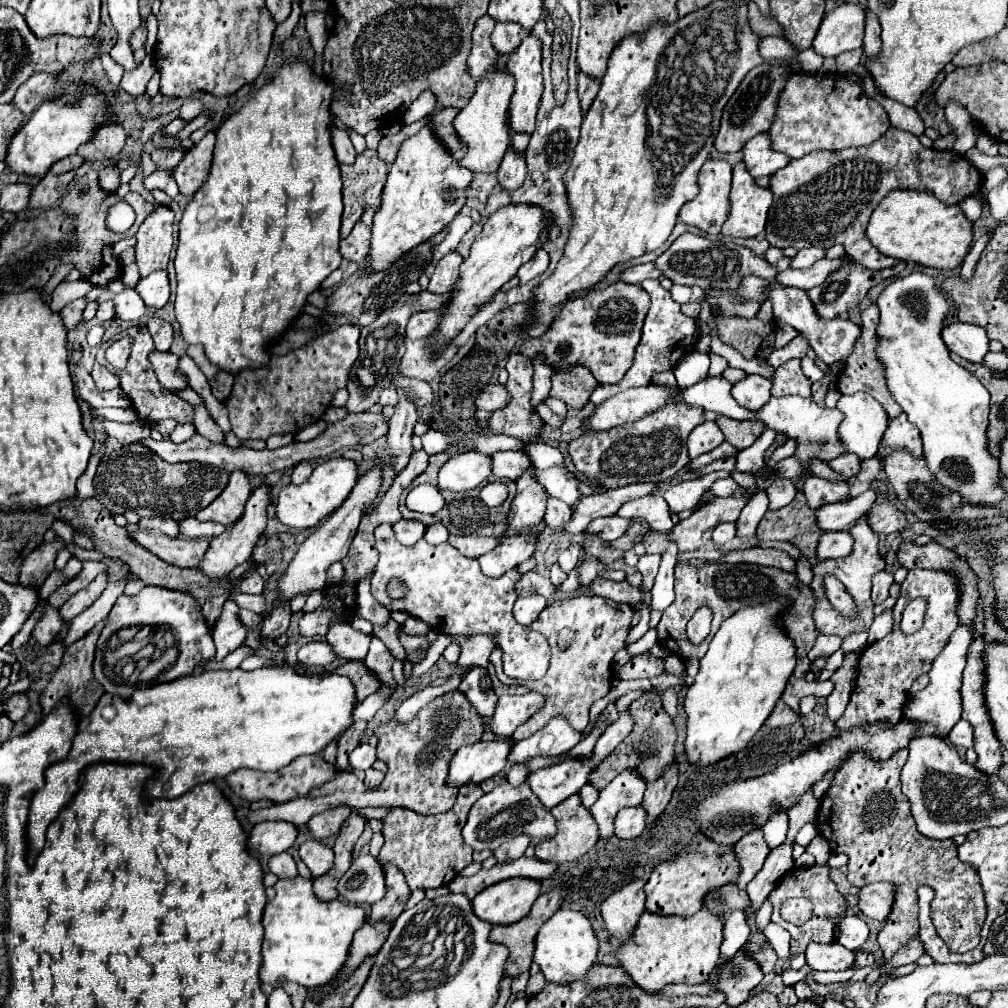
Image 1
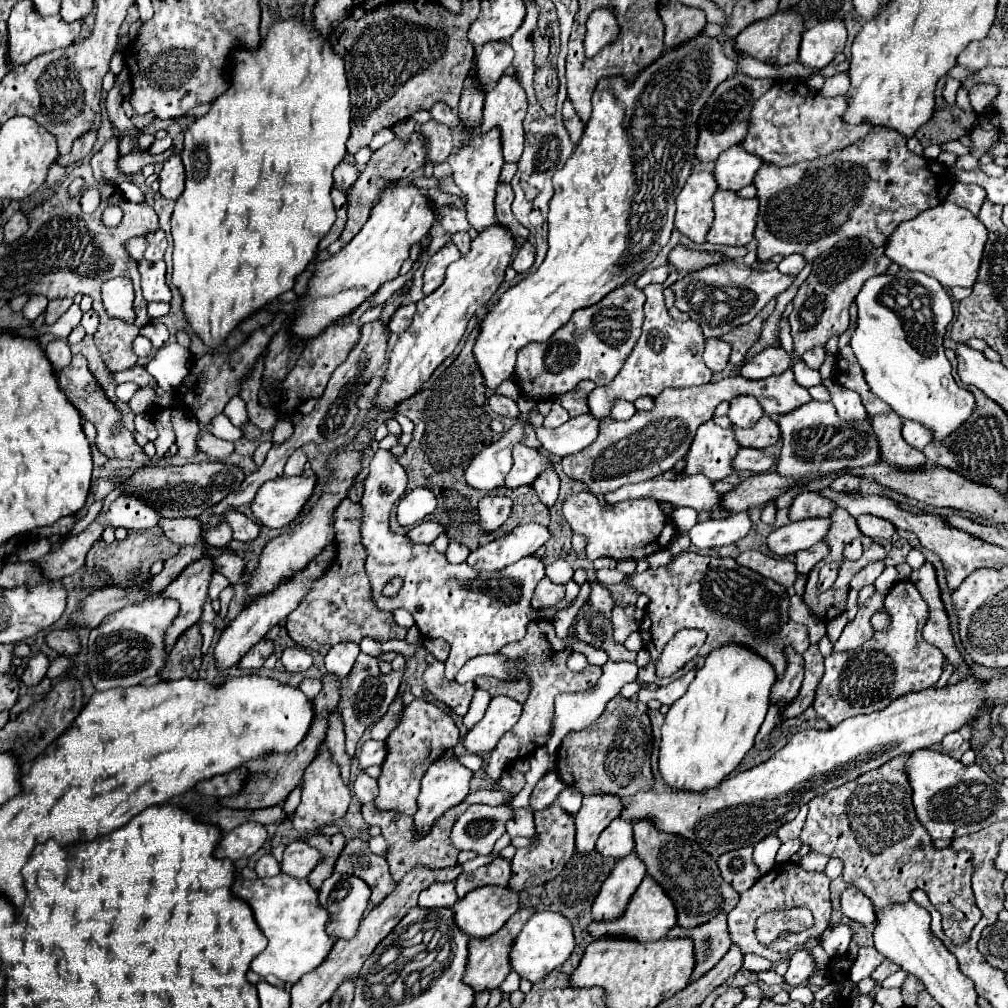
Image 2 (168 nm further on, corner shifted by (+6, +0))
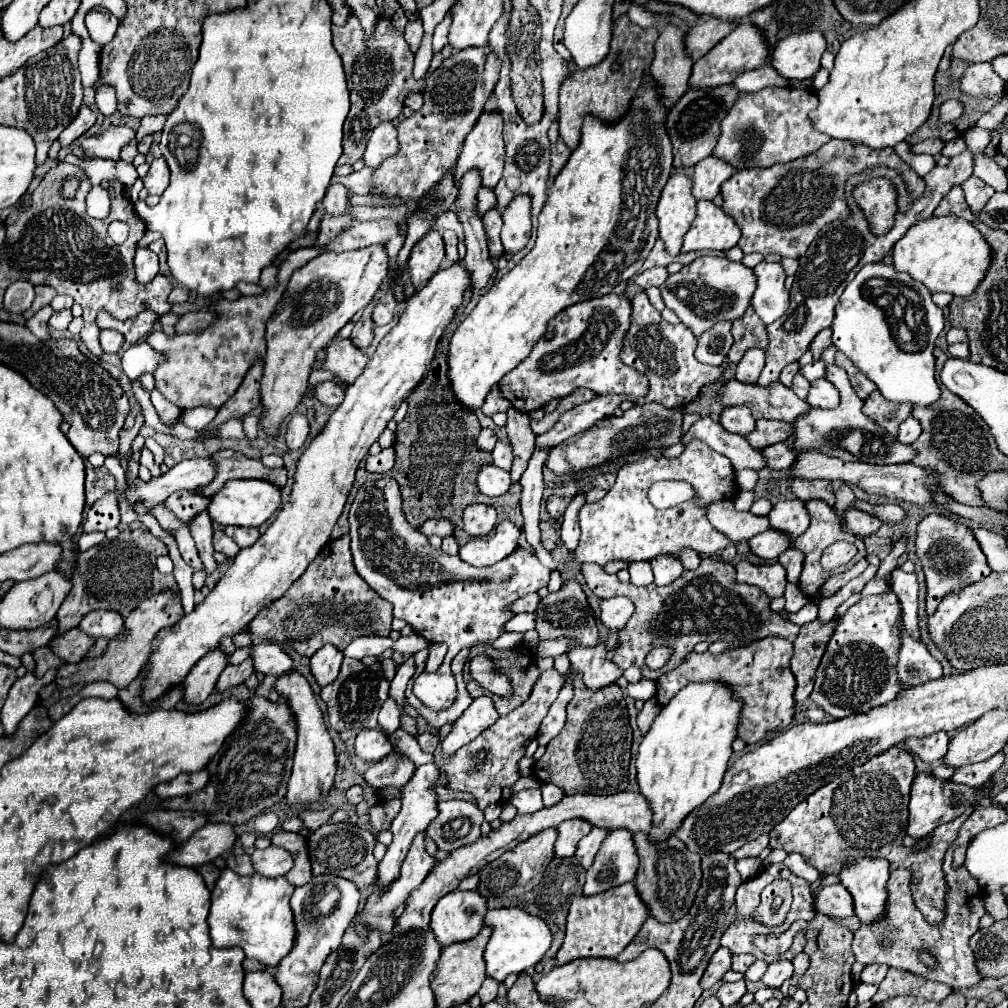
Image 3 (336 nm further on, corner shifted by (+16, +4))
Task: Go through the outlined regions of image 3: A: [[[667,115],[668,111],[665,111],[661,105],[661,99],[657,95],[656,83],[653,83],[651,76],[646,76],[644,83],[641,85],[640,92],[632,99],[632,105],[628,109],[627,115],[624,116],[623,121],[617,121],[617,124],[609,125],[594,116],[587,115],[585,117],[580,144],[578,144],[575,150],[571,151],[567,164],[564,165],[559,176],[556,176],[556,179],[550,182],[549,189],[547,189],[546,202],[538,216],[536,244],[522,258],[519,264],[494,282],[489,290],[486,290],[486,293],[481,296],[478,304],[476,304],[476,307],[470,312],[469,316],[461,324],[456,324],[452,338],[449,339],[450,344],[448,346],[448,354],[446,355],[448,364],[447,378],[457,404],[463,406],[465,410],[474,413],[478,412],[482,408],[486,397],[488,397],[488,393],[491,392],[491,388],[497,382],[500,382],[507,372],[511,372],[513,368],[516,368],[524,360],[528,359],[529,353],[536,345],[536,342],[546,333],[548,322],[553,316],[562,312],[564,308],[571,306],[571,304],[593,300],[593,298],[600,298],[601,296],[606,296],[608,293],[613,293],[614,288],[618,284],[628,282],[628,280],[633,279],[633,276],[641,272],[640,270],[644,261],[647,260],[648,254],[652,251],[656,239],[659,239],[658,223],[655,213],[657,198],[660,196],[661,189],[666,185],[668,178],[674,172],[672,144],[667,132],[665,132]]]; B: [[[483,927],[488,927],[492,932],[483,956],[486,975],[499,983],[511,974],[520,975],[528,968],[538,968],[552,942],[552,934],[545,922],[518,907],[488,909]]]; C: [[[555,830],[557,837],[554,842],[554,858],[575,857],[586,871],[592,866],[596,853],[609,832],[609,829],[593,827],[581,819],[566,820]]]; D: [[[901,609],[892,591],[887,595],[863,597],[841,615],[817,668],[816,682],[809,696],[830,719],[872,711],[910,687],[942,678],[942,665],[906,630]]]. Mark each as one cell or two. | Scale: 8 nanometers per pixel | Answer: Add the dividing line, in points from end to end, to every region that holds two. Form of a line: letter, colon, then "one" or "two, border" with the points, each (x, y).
A: one
B: one
C: two, border (593, 827), (575, 847), (574, 856)
D: two, border (901, 615), (897, 625), (900, 643), (895, 663), (895, 672), (900, 684), (899, 692)

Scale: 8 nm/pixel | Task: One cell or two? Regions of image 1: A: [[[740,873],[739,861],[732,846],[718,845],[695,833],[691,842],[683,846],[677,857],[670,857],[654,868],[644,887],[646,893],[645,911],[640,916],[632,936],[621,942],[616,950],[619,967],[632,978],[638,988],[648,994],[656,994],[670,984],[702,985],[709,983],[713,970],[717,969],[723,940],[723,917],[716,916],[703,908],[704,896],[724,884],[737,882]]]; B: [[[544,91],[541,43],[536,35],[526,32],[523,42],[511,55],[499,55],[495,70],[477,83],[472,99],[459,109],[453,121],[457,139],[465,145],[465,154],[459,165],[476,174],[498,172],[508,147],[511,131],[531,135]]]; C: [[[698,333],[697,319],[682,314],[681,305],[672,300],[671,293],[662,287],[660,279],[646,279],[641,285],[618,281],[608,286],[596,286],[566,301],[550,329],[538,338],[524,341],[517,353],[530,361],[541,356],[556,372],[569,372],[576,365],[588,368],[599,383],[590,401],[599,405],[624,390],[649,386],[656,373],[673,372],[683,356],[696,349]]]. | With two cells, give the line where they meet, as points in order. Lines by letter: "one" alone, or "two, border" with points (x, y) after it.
A: two, border (703, 908), (700, 908), (688, 917), (645, 911)
B: two, border (508, 56), (504, 69), (514, 80), (513, 93), (507, 110), (508, 127), (511, 130)
C: two, border (641, 284), (649, 295), (650, 303), (631, 364), (623, 377), (615, 383), (599, 384)

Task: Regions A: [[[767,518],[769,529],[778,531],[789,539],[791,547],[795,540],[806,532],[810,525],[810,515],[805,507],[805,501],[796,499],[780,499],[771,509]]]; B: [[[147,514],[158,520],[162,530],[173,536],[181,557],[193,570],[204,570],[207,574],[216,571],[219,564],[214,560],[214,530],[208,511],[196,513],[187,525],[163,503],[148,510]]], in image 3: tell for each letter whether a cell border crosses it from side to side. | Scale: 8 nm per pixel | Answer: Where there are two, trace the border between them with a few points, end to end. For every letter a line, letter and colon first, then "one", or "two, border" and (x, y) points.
A: one
B: two, border (187, 525), (195, 547), (203, 569)

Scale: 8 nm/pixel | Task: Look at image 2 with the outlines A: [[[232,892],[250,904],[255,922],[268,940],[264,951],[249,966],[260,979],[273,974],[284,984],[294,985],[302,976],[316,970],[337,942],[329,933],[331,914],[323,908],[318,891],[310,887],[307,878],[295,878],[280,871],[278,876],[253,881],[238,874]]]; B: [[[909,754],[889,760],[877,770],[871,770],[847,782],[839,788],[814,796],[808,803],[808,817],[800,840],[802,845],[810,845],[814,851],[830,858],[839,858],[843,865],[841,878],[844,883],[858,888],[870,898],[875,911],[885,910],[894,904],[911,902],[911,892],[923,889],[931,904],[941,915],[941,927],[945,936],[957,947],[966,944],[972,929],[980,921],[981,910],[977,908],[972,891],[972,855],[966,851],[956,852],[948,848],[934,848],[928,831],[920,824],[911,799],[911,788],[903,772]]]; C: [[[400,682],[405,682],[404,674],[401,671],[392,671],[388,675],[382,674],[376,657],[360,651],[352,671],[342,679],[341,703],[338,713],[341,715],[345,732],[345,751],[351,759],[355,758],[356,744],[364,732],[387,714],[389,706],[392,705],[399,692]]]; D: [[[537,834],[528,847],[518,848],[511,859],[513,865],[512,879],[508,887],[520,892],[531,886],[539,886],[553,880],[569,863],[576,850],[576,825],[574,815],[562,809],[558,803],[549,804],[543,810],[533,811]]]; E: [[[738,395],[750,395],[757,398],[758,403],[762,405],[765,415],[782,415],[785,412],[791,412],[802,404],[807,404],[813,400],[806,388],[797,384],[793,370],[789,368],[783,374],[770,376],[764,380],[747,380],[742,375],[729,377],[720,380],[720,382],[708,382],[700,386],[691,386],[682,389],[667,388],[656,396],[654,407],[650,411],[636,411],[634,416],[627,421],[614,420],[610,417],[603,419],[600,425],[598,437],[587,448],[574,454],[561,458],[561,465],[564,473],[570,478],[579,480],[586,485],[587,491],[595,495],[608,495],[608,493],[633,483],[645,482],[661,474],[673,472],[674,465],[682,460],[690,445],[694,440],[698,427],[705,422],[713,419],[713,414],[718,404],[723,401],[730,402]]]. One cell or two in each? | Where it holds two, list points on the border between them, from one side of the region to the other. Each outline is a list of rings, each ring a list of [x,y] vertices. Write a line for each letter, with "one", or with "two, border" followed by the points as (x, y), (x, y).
A: one
B: one
C: one
D: one
E: one

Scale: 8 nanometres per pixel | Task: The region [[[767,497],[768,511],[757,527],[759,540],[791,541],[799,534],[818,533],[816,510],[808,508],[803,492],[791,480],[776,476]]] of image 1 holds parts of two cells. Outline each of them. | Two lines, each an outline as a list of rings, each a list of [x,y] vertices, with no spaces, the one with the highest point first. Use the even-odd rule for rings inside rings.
[[[775,477],[773,484],[768,487],[768,510],[781,510],[792,502],[799,490],[792,484],[791,480],[784,477]]]
[[[798,491],[792,502],[781,510],[768,510],[757,527],[757,538],[761,541],[791,541],[799,534],[818,533],[816,510],[808,508],[805,496]]]

